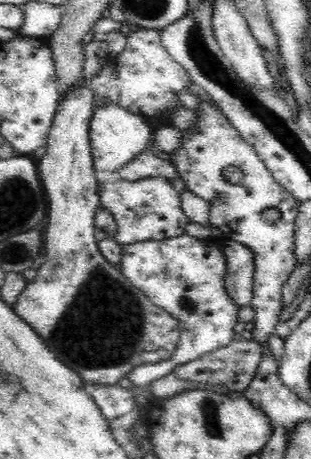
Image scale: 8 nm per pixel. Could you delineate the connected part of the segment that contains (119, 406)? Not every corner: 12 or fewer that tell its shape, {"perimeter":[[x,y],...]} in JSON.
{"perimeter":[[118,384],[88,389],[109,422],[133,411],[135,395]]}

